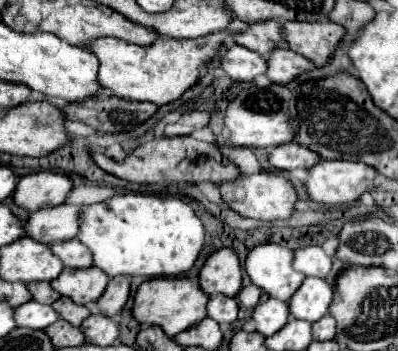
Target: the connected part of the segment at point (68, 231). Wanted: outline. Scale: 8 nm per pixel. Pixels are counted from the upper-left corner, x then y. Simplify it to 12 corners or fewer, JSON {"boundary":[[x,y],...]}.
{"boundary":[[78,204],[42,208],[28,218],[26,236],[44,244],[78,234]]}

